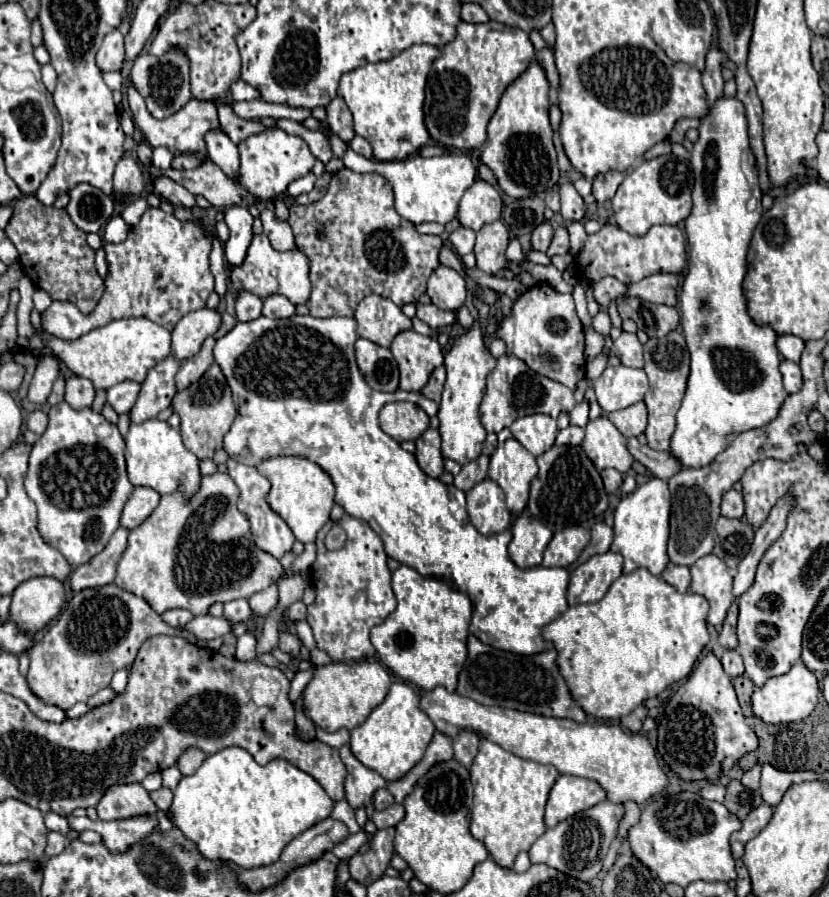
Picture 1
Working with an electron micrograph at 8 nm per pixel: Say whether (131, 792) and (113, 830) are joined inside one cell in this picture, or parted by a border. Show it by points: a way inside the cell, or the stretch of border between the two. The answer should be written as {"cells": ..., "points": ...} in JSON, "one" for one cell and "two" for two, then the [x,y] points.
{"cells":"two","points":[[100,820],[111,821],[118,819],[127,819],[135,817],[136,815],[151,813],[154,814],[157,817],[157,820],[159,821],[158,828]]}

